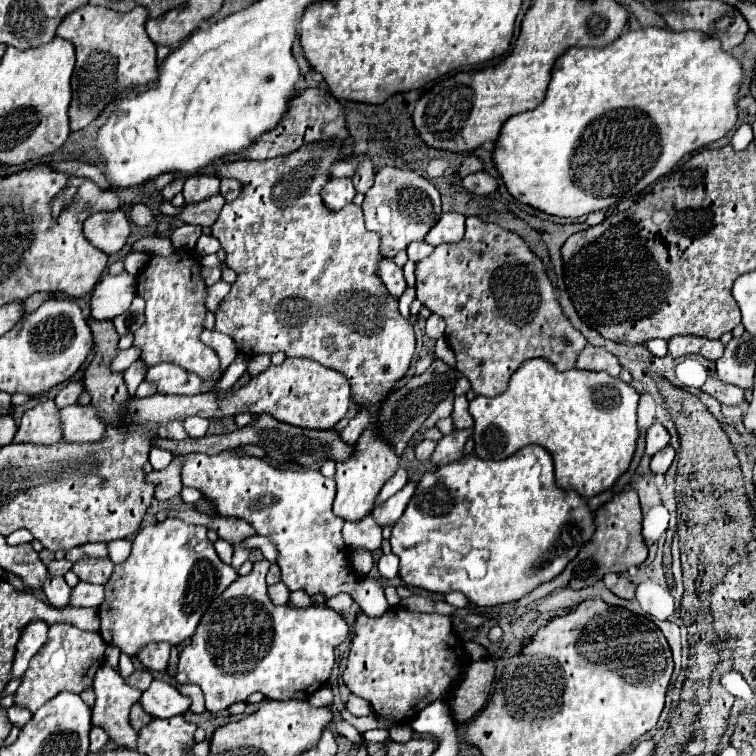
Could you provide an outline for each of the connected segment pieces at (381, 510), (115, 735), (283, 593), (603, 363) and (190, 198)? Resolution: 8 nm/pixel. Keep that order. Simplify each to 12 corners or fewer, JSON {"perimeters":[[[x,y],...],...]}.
{"perimeters":[[[407,482],[395,496],[371,512],[381,528],[403,516],[415,484]],[[107,664],[95,674],[93,724],[137,748],[129,710],[143,692]],[[285,582],[269,586],[277,604],[287,604],[291,590]],[[587,344],[575,368],[605,370],[619,378],[621,364],[611,352]],[[189,176],[183,186],[185,204],[219,194],[217,176]]]}

